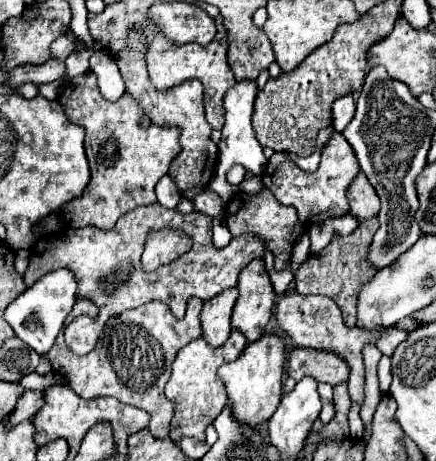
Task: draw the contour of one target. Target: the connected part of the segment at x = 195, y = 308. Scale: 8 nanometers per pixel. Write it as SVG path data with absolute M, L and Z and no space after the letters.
M191 297L187 303L184 319L174 319L170 309L160 301L146 303L140 309L124 311L108 319L94 351L84 357L74 355L66 347L64 335L60 333L54 347L46 353L46 359L52 363L52 369L58 375L66 375L70 379L70 387L80 397L110 395L122 403L148 411L150 413L148 429L152 431L154 437L164 439L170 433L170 421L174 415L172 401L166 399L164 395L164 385L170 377L170 365L176 353L184 345L202 335L200 325L202 303L204 303L202 299Z

